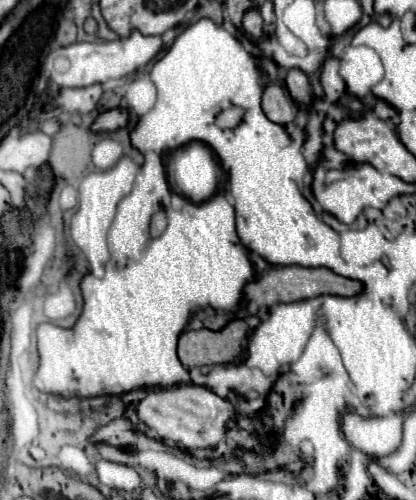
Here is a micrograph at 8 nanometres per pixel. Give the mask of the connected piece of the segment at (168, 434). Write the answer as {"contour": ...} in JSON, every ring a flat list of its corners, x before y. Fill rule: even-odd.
{"contour":[[192,384,172,386,168,390,150,392,136,410,138,418,152,430,158,430,160,438,178,442,184,448,216,448,220,440,230,432,230,420,234,418,234,404,216,396,212,390]]}

